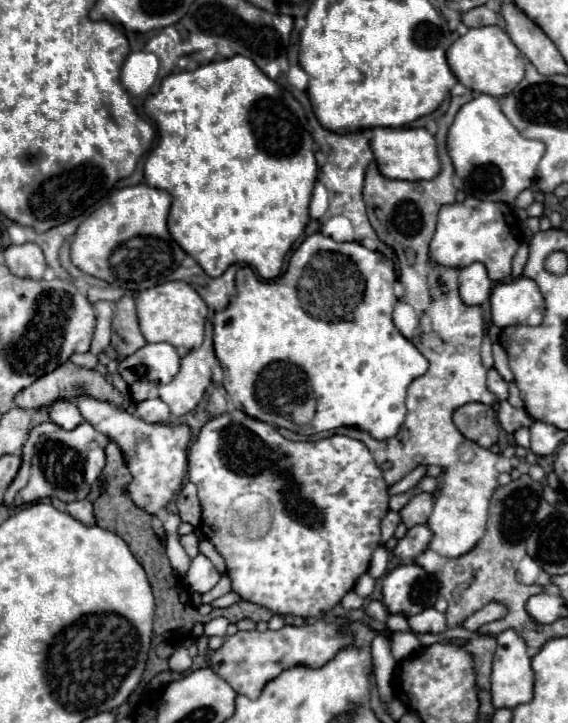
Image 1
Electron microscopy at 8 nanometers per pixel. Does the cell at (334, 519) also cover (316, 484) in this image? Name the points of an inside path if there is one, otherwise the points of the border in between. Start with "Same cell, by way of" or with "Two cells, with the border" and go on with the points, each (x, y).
Same cell, by way of (335, 509)

